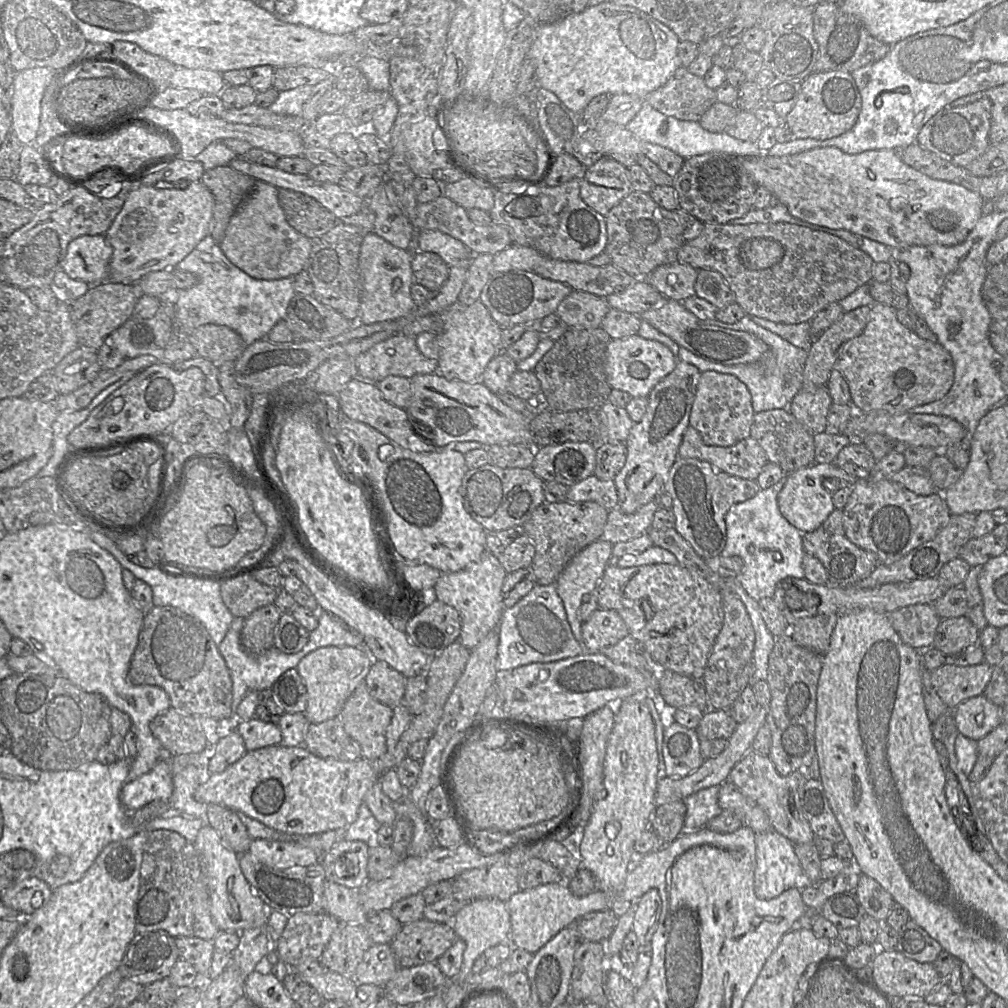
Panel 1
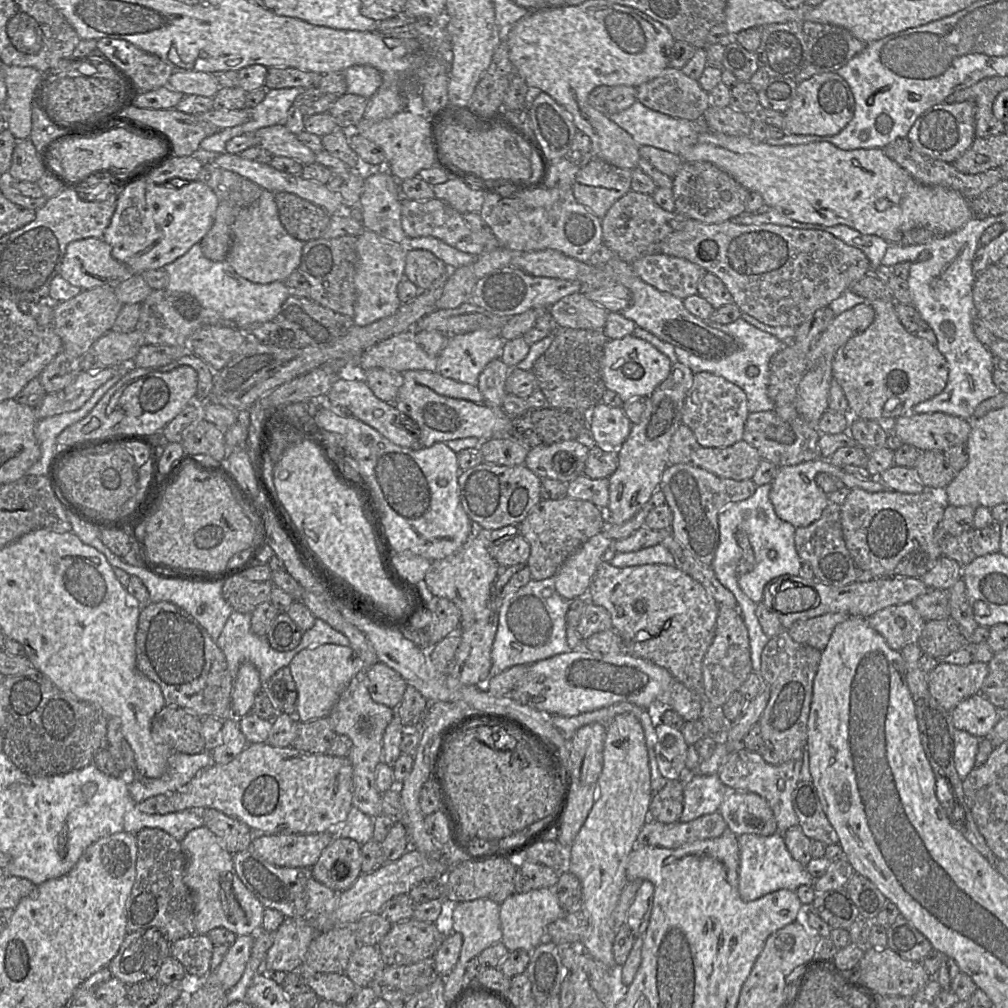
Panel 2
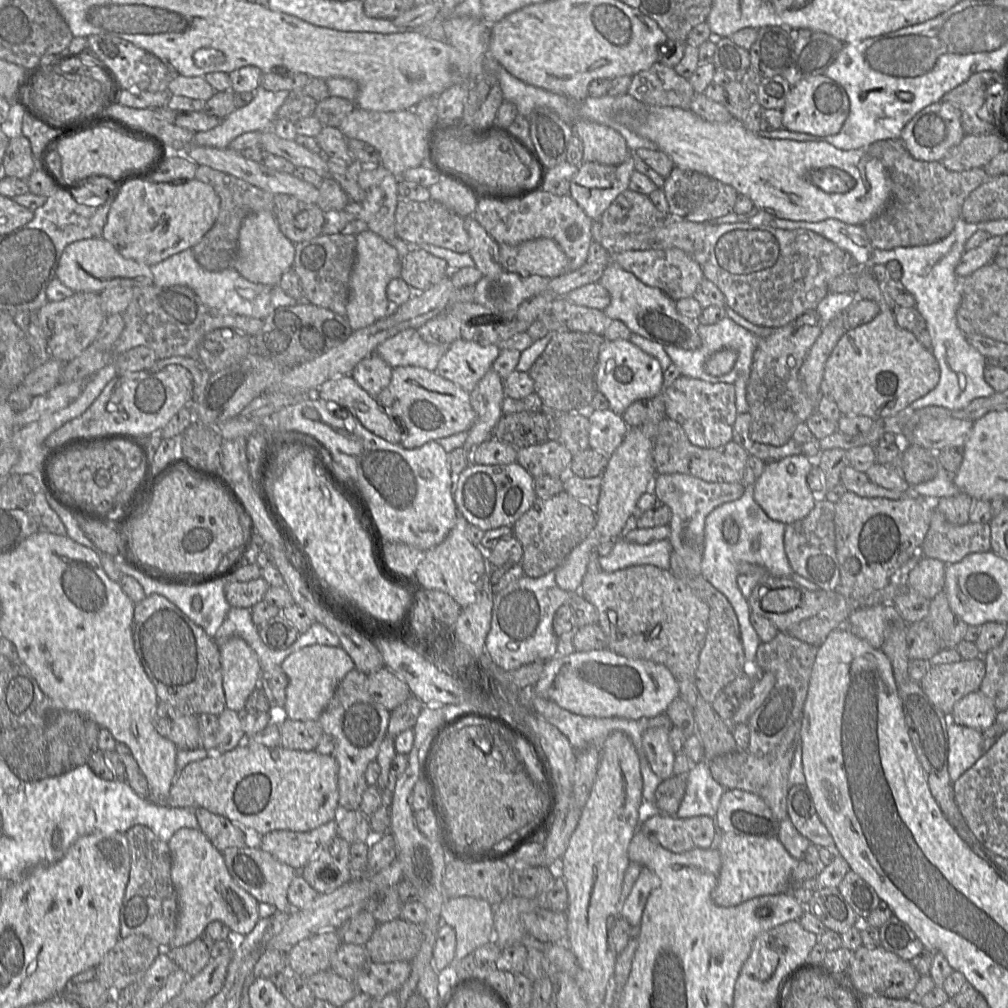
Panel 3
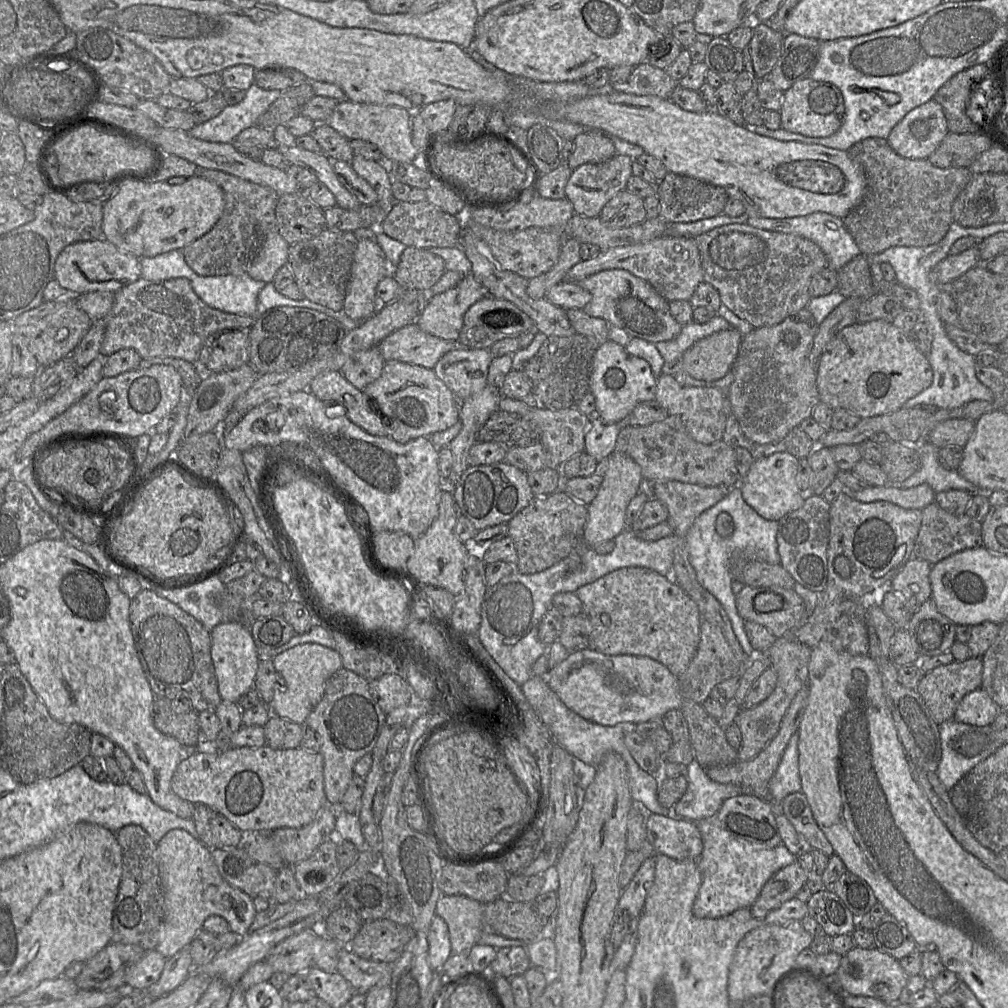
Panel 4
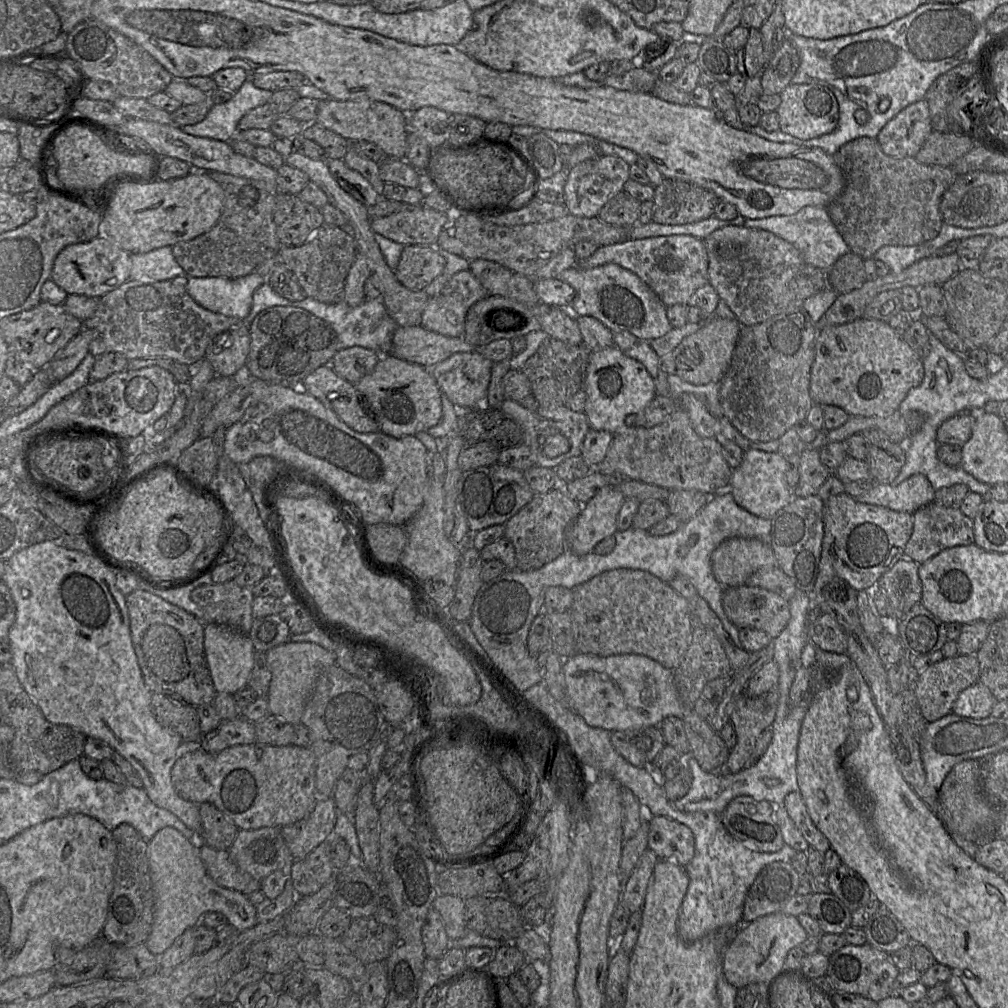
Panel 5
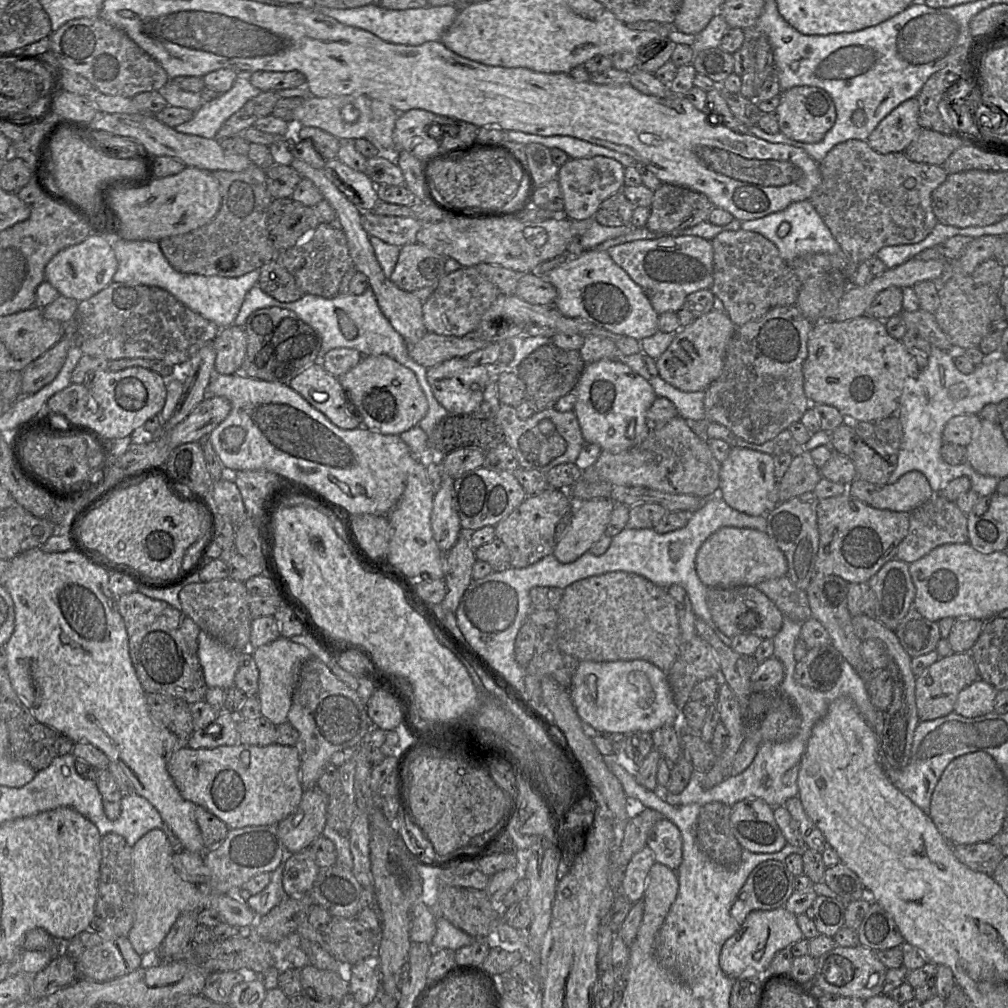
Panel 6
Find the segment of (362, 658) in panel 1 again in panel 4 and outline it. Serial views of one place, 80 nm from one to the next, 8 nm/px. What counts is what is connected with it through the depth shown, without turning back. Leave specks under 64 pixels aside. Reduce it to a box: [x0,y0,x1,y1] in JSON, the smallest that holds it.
[268,643,342,724]

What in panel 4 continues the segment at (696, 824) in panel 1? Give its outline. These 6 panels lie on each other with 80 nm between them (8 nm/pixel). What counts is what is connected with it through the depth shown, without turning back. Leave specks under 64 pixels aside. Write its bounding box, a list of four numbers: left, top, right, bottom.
[672,760,749,821]

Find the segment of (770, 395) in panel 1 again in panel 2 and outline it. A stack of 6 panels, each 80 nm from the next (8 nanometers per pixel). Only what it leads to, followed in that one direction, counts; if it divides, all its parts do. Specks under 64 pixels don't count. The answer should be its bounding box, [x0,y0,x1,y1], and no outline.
[675,318,786,413]

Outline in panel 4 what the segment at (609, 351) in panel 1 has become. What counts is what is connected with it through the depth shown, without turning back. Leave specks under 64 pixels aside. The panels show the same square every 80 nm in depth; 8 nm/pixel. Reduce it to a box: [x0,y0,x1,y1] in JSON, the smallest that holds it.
[590,340,657,424]

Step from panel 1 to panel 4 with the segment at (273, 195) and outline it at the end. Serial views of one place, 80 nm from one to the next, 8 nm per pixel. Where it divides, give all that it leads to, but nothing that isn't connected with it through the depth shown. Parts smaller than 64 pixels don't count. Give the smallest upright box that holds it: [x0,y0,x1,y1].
[247,228,289,284]

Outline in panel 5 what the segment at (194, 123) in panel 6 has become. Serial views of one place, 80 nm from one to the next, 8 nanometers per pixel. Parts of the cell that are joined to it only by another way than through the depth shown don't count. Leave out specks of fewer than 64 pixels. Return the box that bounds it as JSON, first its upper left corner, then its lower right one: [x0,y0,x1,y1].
[182,77,273,142]

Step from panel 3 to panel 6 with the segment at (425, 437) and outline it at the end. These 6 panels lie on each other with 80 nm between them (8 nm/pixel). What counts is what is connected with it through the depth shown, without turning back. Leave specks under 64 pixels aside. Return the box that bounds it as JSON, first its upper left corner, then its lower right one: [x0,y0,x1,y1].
[337,355,428,435]

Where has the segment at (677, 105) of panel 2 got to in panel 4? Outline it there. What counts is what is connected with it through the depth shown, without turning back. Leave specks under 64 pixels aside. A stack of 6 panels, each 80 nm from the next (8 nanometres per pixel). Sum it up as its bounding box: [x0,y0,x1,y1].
[611,61,678,99]

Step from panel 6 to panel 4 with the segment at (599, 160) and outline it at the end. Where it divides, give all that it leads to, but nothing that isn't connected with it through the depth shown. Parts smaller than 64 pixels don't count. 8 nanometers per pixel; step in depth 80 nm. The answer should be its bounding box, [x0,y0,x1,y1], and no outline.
[566,154,635,217]

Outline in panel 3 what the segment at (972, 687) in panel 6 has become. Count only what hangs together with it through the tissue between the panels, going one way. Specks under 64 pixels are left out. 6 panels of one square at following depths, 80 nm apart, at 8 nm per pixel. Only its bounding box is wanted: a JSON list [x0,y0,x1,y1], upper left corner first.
[947,690,998,732]

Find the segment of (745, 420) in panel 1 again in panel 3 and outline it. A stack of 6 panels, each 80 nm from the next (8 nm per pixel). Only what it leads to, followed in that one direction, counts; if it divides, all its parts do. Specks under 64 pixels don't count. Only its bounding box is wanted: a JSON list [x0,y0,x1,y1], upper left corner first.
[663,376,737,448]

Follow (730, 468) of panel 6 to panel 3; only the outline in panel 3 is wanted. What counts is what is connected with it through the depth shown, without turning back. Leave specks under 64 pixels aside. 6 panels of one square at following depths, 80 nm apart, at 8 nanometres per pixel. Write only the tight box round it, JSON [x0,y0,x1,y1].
[753,455,817,524]

